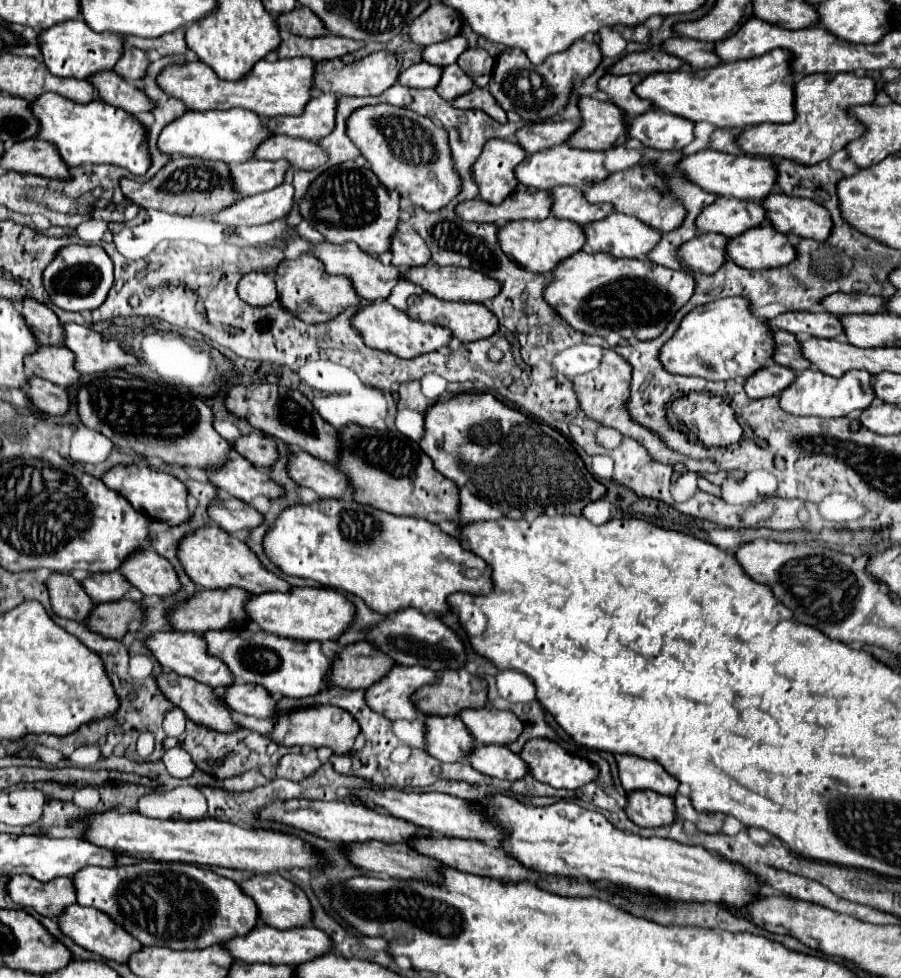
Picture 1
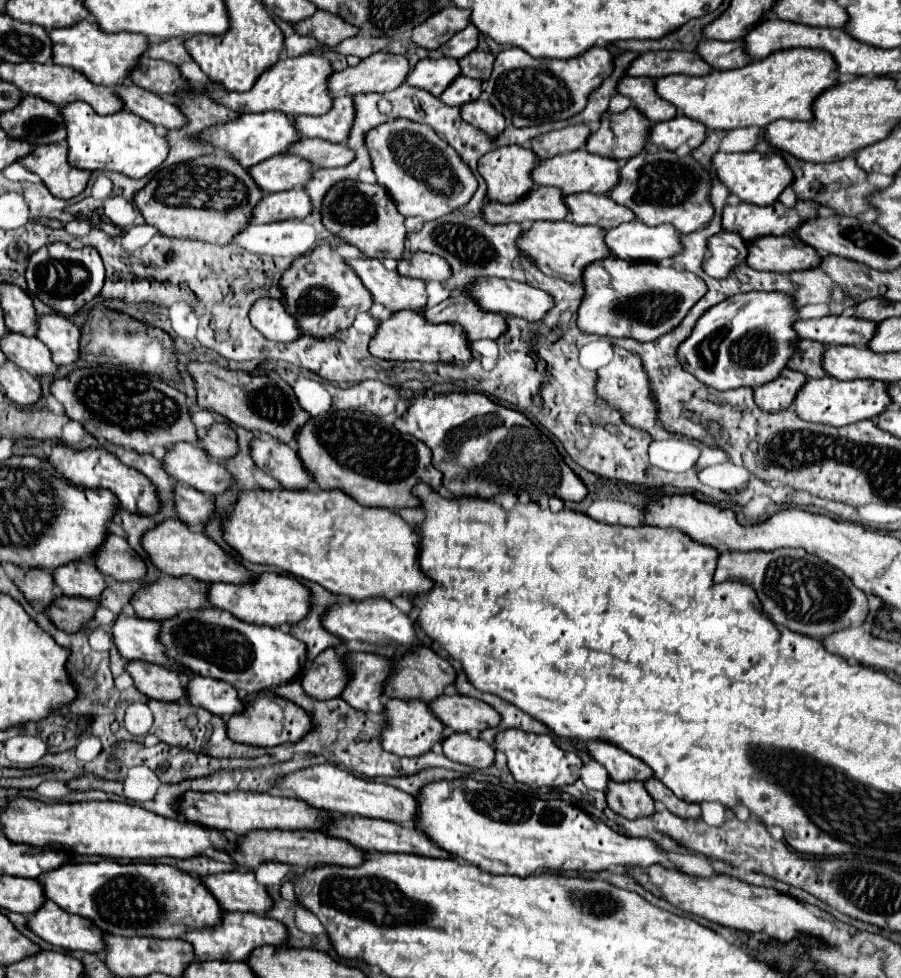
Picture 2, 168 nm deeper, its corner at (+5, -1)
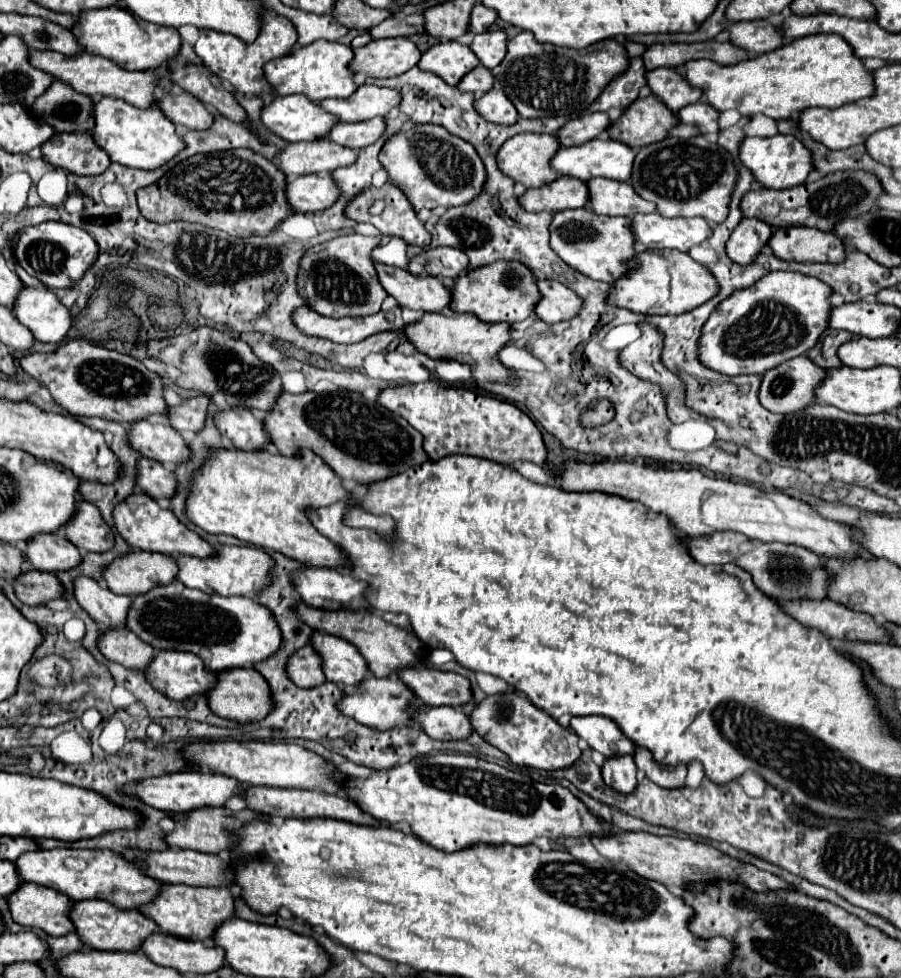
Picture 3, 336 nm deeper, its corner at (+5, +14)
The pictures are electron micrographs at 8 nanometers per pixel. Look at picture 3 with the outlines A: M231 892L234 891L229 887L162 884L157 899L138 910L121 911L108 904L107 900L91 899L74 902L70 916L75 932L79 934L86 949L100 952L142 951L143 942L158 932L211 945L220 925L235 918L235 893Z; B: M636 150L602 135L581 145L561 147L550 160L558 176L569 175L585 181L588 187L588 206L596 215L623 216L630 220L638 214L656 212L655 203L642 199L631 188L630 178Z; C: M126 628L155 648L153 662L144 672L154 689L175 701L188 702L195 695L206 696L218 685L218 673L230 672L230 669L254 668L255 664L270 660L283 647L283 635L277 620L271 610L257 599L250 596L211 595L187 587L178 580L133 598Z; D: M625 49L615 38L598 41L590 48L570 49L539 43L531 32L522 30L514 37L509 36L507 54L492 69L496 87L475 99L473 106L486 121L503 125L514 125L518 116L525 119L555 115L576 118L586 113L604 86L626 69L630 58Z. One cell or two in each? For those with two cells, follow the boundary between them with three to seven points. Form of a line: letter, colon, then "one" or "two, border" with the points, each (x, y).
A: two, border (138, 910), (156, 924), (158, 931)
B: two, border (586, 182), (595, 176), (629, 182)
C: two, border (156, 652), (172, 649), (193, 652), (208, 668), (217, 673)
D: two, border (496, 86), (513, 105), (518, 115)

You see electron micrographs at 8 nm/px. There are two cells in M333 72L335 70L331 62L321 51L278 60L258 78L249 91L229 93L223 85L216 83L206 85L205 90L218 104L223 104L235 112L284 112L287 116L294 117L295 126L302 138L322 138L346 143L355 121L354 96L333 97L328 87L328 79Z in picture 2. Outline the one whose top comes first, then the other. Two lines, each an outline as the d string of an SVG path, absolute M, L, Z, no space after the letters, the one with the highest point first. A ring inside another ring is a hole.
M321 51L278 60L274 66L271 66L258 78L249 91L229 93L223 88L223 85L216 83L206 85L205 90L218 104L223 104L239 113L278 111L291 117L323 115L332 108L334 103L334 97L328 87L328 79L333 72L335 70L331 66L331 62Z
M354 96L334 97L332 108L323 115L294 117L302 138L322 138L336 143L346 143L355 121Z

